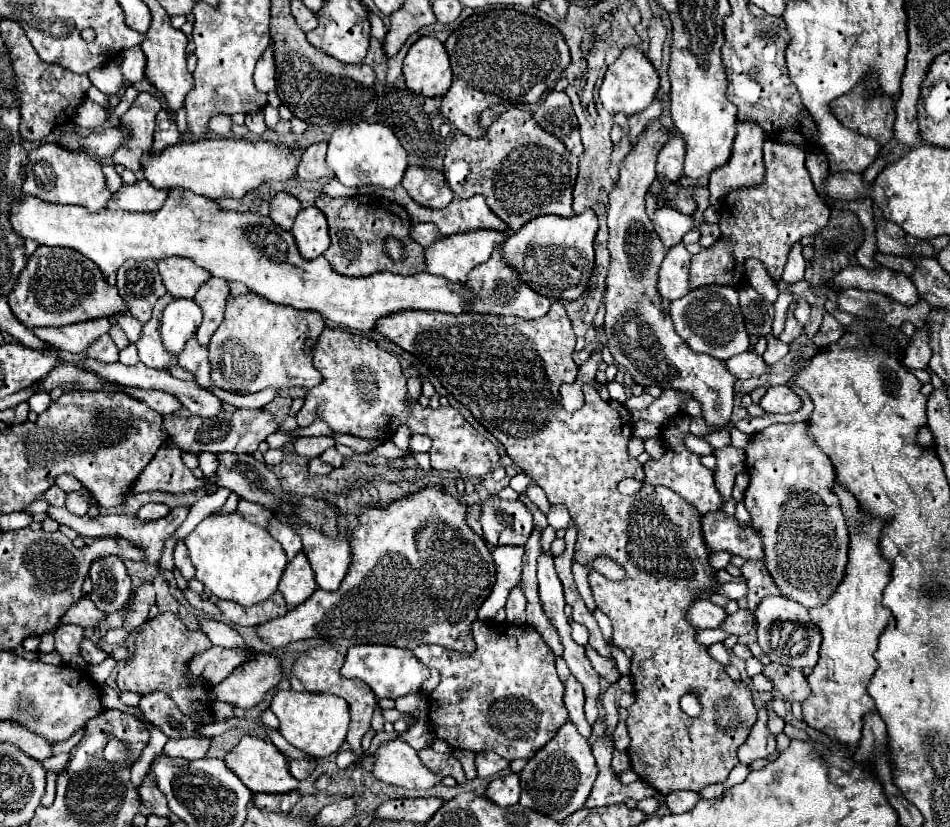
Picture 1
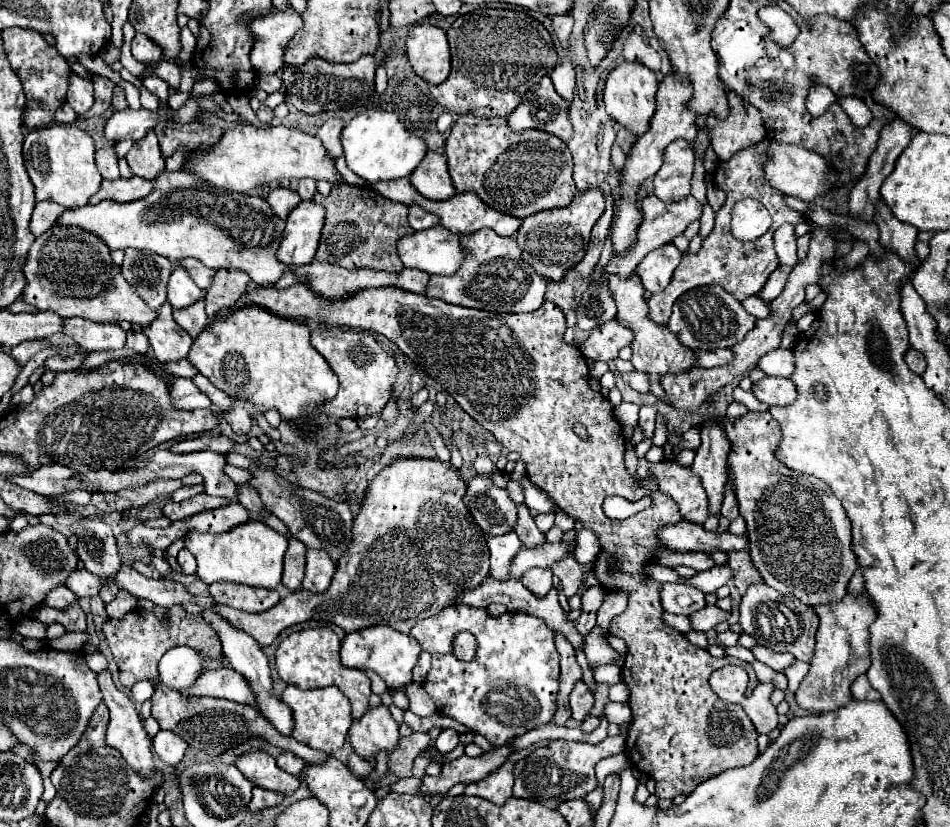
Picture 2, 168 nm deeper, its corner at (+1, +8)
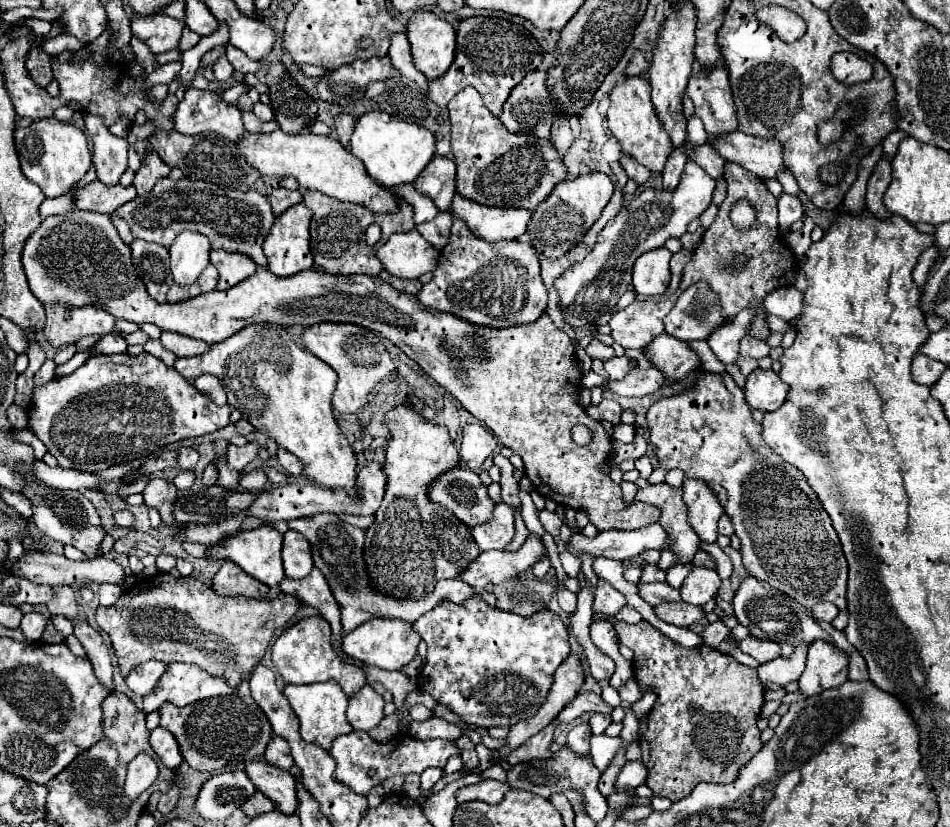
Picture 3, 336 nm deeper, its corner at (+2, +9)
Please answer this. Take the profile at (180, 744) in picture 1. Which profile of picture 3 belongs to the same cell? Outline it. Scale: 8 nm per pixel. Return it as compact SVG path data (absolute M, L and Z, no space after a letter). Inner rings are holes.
M156 728L152 730L150 734L150 746L152 750L160 756L162 764L166 768L178 768L182 764L182 754L180 754L180 748L178 748L178 742L174 740L174 736L166 730L166 728Z

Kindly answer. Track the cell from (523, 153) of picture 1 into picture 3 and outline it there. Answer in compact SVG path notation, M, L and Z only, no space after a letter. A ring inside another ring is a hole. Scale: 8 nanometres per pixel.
M472 86L450 100L448 114L452 126L452 152L458 168L456 190L460 196L484 206L536 210L536 206L550 196L554 186L566 178L566 166L548 140L508 132L506 126L488 112Z

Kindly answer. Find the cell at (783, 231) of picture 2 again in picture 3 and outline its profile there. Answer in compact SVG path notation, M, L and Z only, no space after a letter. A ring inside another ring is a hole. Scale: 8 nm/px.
M782 192L782 196L778 198L778 220L780 220L780 232L786 234L788 226L796 220L800 220L804 216L804 206L802 200L798 196L786 194Z

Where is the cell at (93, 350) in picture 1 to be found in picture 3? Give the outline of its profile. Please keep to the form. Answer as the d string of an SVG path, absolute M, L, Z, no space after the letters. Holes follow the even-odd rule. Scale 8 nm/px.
M46 304L46 328L48 342L56 348L64 348L78 342L84 336L106 336L114 328L114 316L102 312L102 308L66 308L66 304Z

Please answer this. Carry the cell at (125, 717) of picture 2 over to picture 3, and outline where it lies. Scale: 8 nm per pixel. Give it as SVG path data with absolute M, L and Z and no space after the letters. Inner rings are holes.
M78 620L74 624L74 636L86 648L86 654L88 654L90 662L94 664L94 672L96 672L98 680L102 684L106 684L108 690L112 690L112 664L110 664L110 654L108 654L108 648L106 648L102 636L98 634L98 630L94 630L88 622Z

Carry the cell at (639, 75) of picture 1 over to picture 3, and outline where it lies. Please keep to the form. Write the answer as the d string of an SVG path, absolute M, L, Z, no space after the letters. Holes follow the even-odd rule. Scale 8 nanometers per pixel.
M642 76L624 78L610 92L610 108L606 112L606 126L610 134L620 142L622 152L630 154L636 162L646 166L650 172L662 172L666 158L672 152L672 142L662 122L656 116L654 104L650 100L650 84Z

